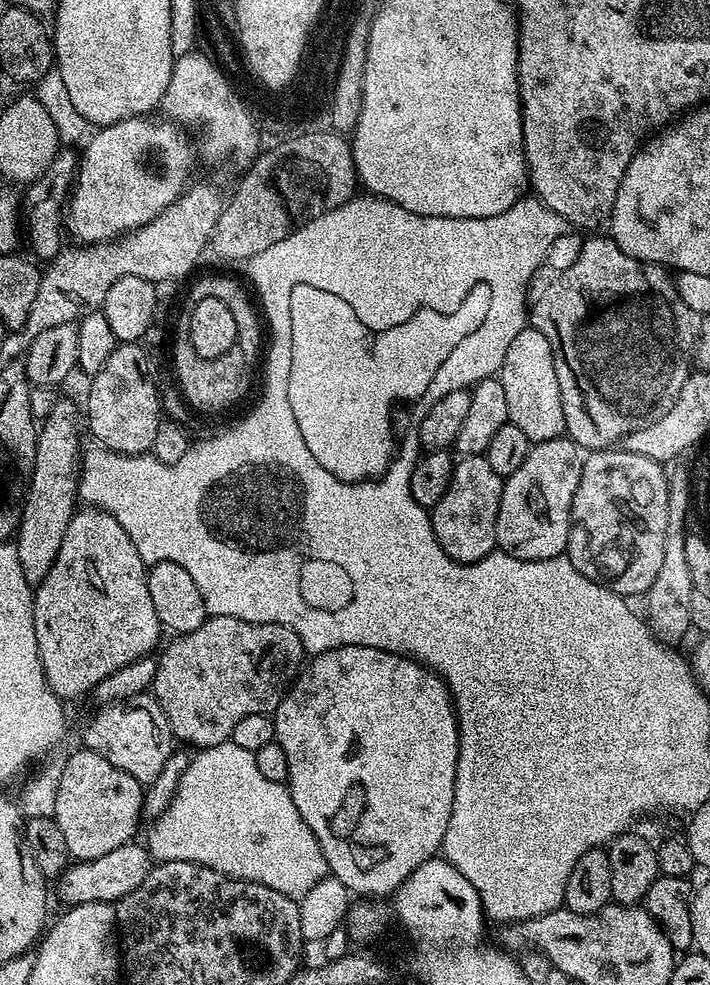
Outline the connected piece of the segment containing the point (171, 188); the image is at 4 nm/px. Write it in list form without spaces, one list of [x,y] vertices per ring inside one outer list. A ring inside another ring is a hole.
[[[135,116],[122,122],[106,124],[97,127],[87,137],[83,145],[84,153],[81,151],[78,156],[76,183],[66,209],[66,232],[71,239],[72,236],[76,239],[73,241],[80,244],[102,244],[105,240],[114,240],[125,232],[132,232],[135,228],[143,228],[184,195],[193,179],[192,167],[196,164],[196,152],[188,141],[189,133],[167,118],[152,119],[156,118]]]

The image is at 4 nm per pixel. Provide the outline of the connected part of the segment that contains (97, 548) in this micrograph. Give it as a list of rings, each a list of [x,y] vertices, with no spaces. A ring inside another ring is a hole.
[[[95,506],[77,511],[70,526],[66,526],[66,538],[62,538],[62,550],[58,550],[54,566],[50,566],[46,578],[35,585],[32,617],[34,638],[38,638],[38,654],[48,689],[64,702],[87,692],[89,695],[106,674],[114,674],[114,670],[122,670],[122,666],[130,666],[130,662],[155,653],[161,643],[162,627],[150,599],[148,568],[144,559],[138,554],[134,542],[130,542],[130,534],[122,530],[118,518]]]

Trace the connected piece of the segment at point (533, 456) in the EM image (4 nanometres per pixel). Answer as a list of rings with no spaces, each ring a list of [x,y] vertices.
[[[564,436],[532,445],[526,454],[526,462],[504,481],[496,523],[496,548],[499,551],[523,560],[565,555],[581,463],[581,449],[575,441]]]

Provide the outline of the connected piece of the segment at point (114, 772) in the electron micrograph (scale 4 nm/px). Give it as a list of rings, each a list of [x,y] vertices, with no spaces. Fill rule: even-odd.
[[[79,750],[64,764],[56,776],[54,819],[66,838],[66,850],[73,861],[102,858],[118,846],[133,843],[136,827],[142,821],[145,789],[126,774],[118,770],[102,754]]]

